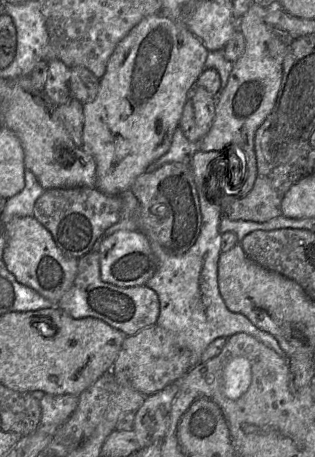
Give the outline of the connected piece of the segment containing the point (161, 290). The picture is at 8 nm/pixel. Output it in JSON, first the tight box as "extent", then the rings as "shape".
{"extent":[145,149,288,368],"shape":[[[198,149],[190,163],[202,215],[200,234],[194,245],[183,255],[173,256],[166,253],[158,243],[151,242],[152,251],[158,259],[158,269],[145,286],[155,291],[159,298],[160,312],[156,325],[170,332],[178,346],[189,350],[191,368],[201,362],[203,352],[215,339],[220,337],[227,339],[237,333],[251,335],[281,357],[288,359],[273,335],[258,329],[244,315],[228,310],[221,297],[218,285],[218,264],[222,253],[220,241],[222,234],[219,231],[219,223],[223,217],[221,202],[227,195],[221,194],[220,200],[212,201],[213,192],[207,187],[205,190],[205,181],[209,180],[210,167],[218,161],[219,153],[222,152],[204,152]]]}

